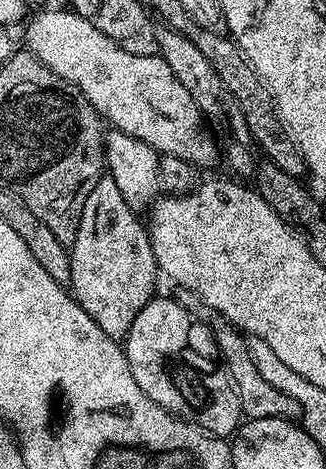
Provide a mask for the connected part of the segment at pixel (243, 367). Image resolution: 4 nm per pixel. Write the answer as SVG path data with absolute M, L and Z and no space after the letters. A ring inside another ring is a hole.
M176 287L174 291L174 300L198 323L200 320L201 323L207 324L208 330L215 335L215 344L219 347L219 352L223 355L224 362L227 363L225 375L230 380L231 385L234 386L235 393L239 399L240 413L247 420L281 418L282 420L302 421L303 411L297 402L297 398L293 398L289 394L281 394L281 390L269 386L269 382L265 382L265 378L261 378L261 374L257 371L257 366L253 366L253 358L249 358L249 348L244 333L240 332L235 325L229 323L217 310L209 307L197 294L180 287Z

